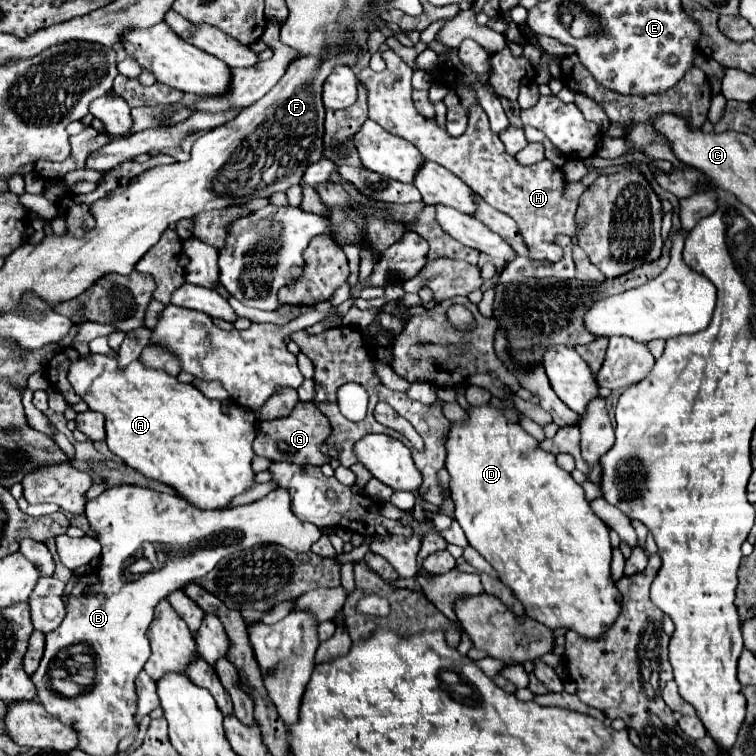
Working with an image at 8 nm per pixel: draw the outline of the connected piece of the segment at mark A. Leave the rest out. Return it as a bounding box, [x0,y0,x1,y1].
[68,353,256,509]

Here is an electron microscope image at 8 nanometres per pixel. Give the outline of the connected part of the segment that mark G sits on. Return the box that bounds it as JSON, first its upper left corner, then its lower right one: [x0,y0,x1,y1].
[254,403,332,465]

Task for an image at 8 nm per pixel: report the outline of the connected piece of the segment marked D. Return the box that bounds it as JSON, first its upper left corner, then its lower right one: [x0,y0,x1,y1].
[446,387,620,639]

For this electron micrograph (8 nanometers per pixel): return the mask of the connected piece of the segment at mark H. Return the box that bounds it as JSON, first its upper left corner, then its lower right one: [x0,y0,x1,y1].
[360,51,580,263]

